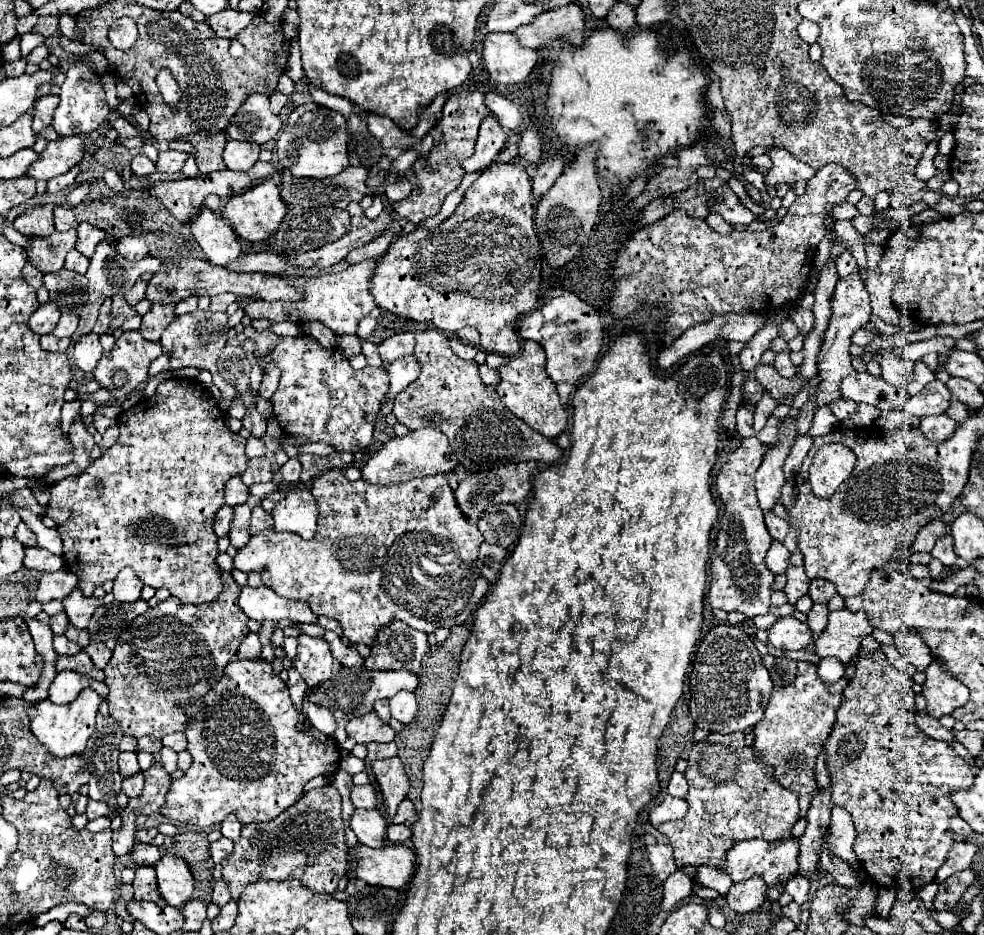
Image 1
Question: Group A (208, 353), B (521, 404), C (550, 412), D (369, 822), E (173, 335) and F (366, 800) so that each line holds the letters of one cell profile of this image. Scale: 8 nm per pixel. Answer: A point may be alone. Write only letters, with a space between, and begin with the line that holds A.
A E
B C
D
F

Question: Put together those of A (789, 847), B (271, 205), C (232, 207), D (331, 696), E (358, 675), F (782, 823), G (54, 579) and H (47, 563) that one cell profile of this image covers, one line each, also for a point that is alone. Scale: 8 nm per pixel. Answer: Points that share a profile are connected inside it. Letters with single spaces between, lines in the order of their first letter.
A
B C
D E
F
G
H

